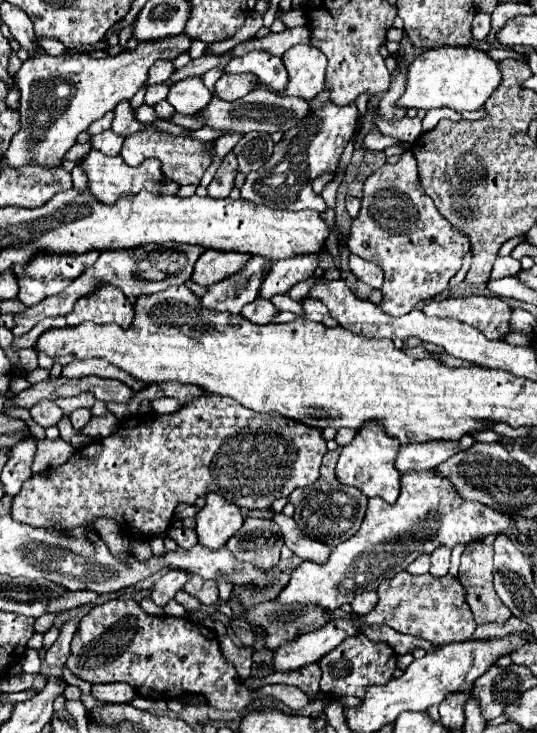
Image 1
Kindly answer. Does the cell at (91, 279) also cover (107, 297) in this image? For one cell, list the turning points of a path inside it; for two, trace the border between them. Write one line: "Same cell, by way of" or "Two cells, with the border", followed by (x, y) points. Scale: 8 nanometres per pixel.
Two cells, with the border (69, 314), (78, 300), (81, 300), (84, 296), (94, 295), (94, 292), (106, 286), (119, 288), (126, 295), (126, 298), (132, 301)

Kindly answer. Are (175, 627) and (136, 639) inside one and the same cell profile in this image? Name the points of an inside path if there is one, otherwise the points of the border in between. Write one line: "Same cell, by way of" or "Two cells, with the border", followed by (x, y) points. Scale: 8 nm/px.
Same cell, by way of (155, 629)

